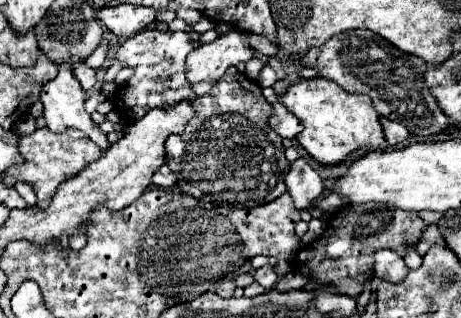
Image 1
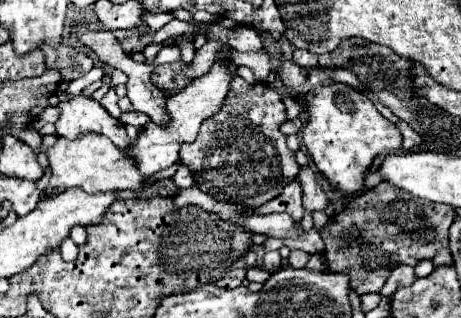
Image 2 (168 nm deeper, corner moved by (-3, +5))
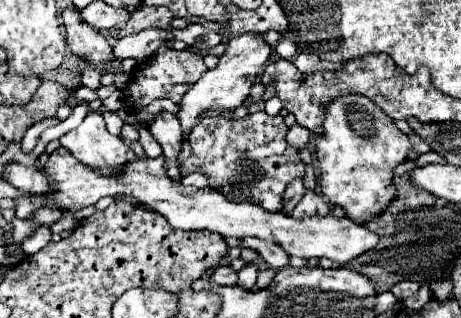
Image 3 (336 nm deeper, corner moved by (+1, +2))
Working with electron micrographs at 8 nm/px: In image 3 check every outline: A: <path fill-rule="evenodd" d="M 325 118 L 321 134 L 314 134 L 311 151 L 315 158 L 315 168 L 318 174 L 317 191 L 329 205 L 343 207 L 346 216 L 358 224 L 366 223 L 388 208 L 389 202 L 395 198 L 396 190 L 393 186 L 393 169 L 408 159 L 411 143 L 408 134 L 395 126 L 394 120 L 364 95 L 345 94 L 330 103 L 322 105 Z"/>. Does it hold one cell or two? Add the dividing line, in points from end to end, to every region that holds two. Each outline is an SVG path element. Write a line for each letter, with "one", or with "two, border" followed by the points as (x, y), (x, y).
A: one

